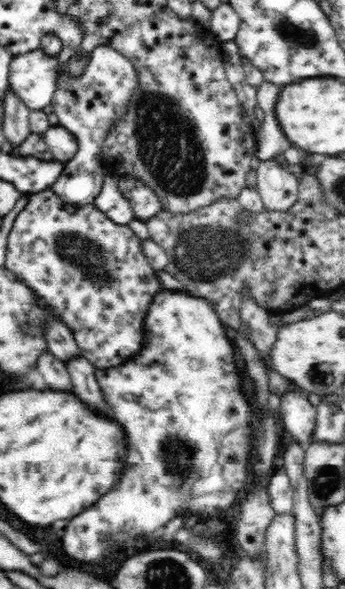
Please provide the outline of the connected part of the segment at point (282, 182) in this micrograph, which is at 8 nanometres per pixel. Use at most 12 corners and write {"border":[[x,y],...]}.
{"border":[[274,159],[261,161],[256,191],[264,211],[289,211],[299,182]]}

